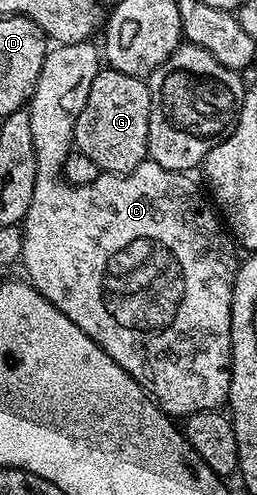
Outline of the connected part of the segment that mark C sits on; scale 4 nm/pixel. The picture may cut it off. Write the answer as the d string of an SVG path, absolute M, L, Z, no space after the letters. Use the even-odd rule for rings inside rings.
M92 41L79 44L54 45L46 53L45 63L39 72L39 80L35 84L35 92L30 96L27 109L31 116L31 138L35 140L35 160L37 161L37 179L35 180L35 192L31 196L31 204L25 213L23 223L23 248L19 259L20 265L25 265L24 277L30 286L43 295L59 312L67 316L119 368L123 368L141 387L145 393L154 399L162 412L177 420L184 420L195 412L204 410L221 410L229 401L229 385L233 375L233 345L231 344L231 304L233 303L233 285L237 279L237 267L239 265L239 247L230 231L223 225L218 211L211 205L210 199L201 195L201 190L189 179L188 173L179 170L168 170L151 160L140 162L130 173L107 174L102 173L91 184L71 184L65 179L63 167L70 149L73 146L73 129L77 114L87 104L87 92L91 92L91 83L95 76L103 68L103 58L93 47Z

